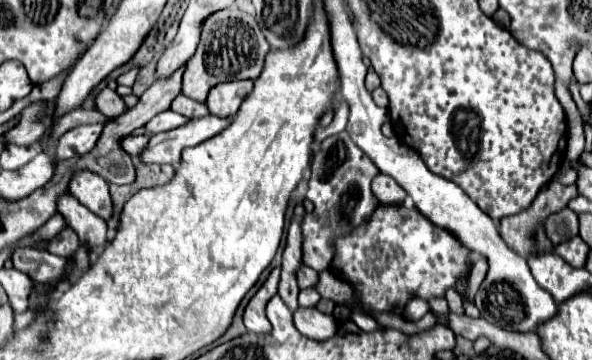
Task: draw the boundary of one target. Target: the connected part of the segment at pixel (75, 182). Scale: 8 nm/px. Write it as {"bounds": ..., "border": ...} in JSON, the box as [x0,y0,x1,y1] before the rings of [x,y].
{"bounds":[70,171,112,221],"border":[[[88,171],[76,173],[76,177],[72,177],[70,195],[74,195],[94,215],[106,221],[112,217],[112,197],[110,197],[108,183],[96,177],[94,173],[88,173]]]}

